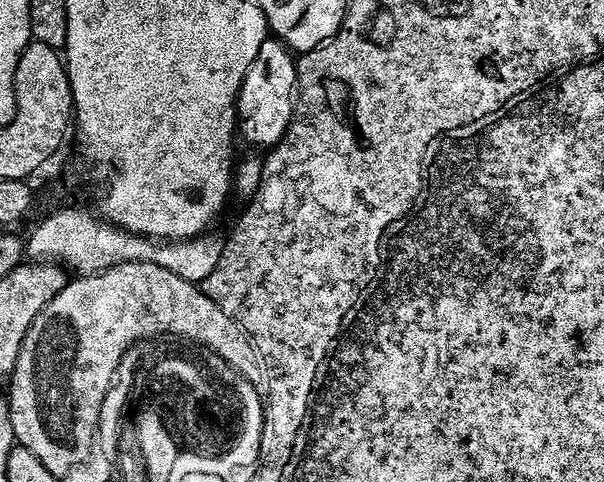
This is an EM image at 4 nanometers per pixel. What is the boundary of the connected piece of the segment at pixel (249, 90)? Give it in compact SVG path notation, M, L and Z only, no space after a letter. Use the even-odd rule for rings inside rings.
M265 39L246 79L242 79L240 94L236 96L238 133L252 145L271 147L284 138L284 132L292 121L294 94L296 91L296 61L283 41Z

